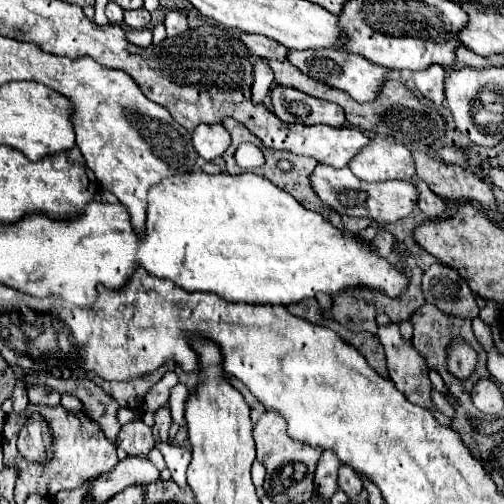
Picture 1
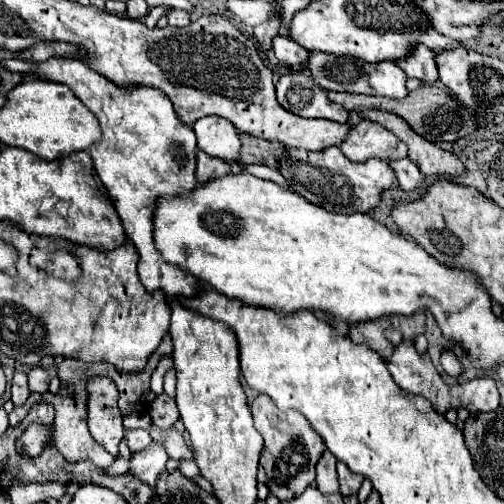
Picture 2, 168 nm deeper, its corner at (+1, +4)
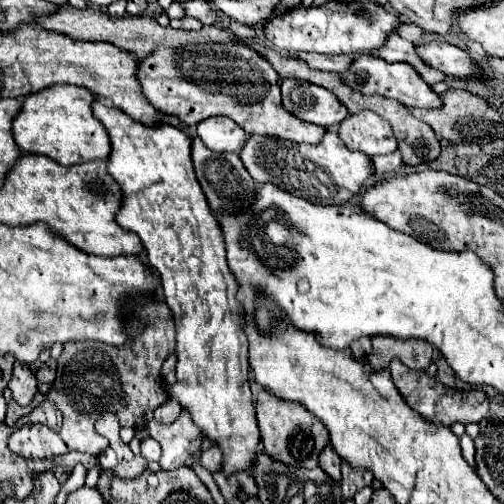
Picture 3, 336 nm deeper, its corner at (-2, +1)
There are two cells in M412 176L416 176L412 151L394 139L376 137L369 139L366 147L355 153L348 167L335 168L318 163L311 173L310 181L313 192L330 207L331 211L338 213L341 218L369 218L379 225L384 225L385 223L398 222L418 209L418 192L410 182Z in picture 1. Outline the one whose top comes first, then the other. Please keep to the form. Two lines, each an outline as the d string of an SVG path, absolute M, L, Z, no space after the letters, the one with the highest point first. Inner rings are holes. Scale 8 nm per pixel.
M371 138L366 147L356 152L348 165L351 172L360 180L383 182L385 180L407 180L416 176L412 151L394 139Z
M317 164L310 177L313 192L331 211L338 213L341 218L369 218L371 221L384 225L395 223L418 209L418 192L415 186L407 180L385 180L383 182L367 182L360 180L348 167Z

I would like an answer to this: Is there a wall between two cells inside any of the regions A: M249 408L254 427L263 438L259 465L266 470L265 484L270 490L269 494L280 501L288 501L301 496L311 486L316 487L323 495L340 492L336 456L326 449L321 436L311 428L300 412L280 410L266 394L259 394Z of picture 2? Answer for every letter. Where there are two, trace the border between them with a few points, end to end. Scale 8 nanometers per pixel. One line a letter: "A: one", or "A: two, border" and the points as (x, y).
A: two, border (326, 449), (315, 463), (314, 485)

